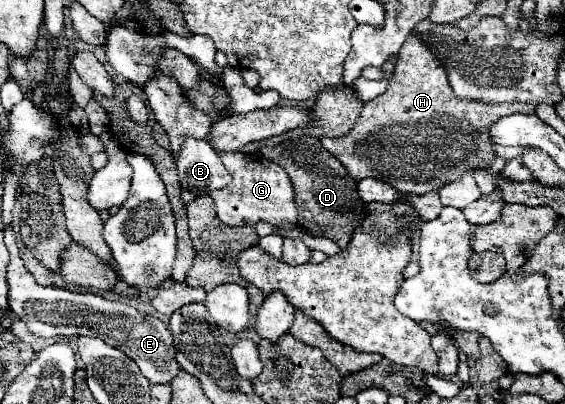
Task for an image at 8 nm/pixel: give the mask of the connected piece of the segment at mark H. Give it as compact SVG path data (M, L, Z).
M410 35L404 45L398 51L398 61L394 69L394 79L388 87L388 91L380 97L374 97L366 101L362 115L358 117L356 125L348 135L336 137L336 139L322 139L322 145L346 167L348 175L352 179L378 179L388 185L392 185L398 191L424 195L428 191L440 191L444 185L458 181L466 173L474 173L476 167L484 167L488 159L496 159L496 149L492 143L492 137L488 135L488 127L496 119L502 119L506 115L514 113L534 113L534 105L526 103L498 103L498 105L486 105L478 101L458 99L452 93L452 87L448 85L448 77L444 73L444 67L438 63L438 59L424 47L422 41L418 41L414 35Z

